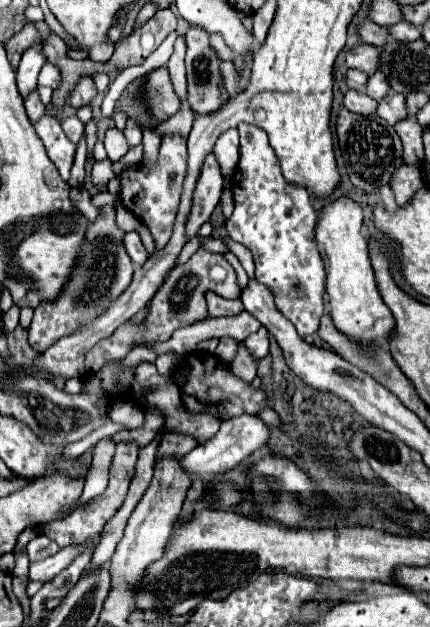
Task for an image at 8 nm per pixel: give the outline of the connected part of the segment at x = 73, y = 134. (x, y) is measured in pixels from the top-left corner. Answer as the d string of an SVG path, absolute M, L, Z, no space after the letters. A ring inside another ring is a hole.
M71 116L67 120L63 120L63 132L71 142L79 142L81 134L83 134L83 122L77 116Z

